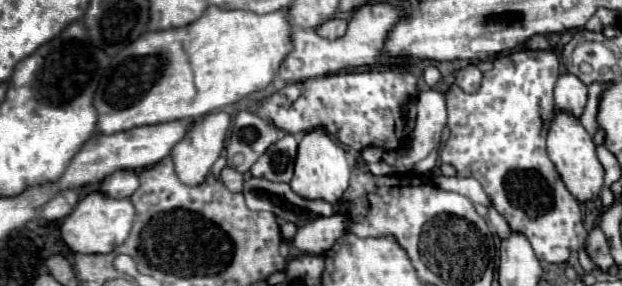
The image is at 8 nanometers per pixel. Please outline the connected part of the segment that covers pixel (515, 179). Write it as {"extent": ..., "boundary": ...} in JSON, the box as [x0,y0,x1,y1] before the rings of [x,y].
{"extent":[441,49,587,263],"boundary":[[[553,49],[547,51],[513,51],[493,61],[493,69],[483,73],[483,81],[477,93],[469,95],[457,85],[451,85],[445,93],[447,103],[447,127],[451,131],[447,143],[441,147],[441,163],[453,165],[459,175],[475,177],[483,191],[489,195],[491,205],[505,217],[513,233],[521,233],[529,239],[535,257],[545,263],[567,263],[573,251],[579,251],[585,243],[587,231],[581,221],[579,203],[565,189],[553,161],[547,157],[545,141],[555,117],[553,87],[559,77],[559,59]]]}

